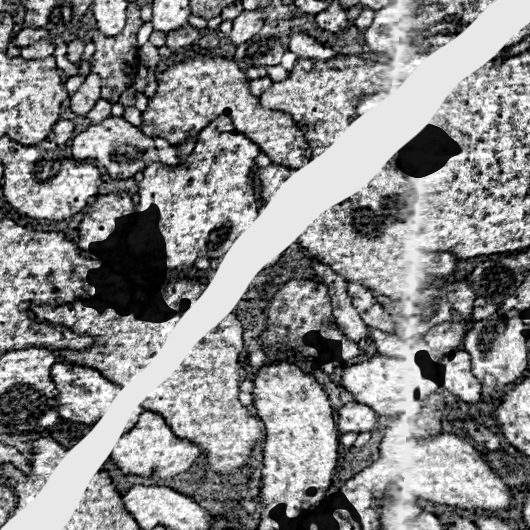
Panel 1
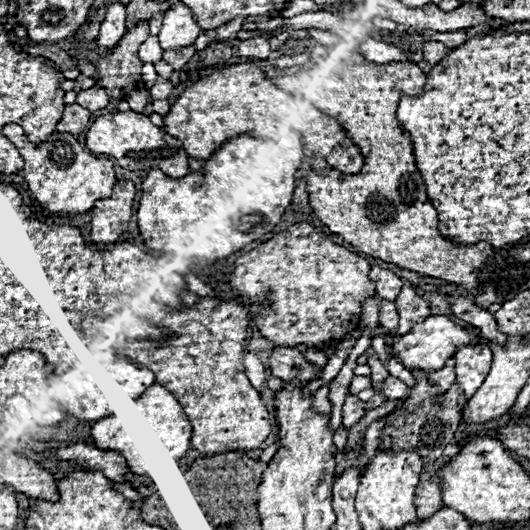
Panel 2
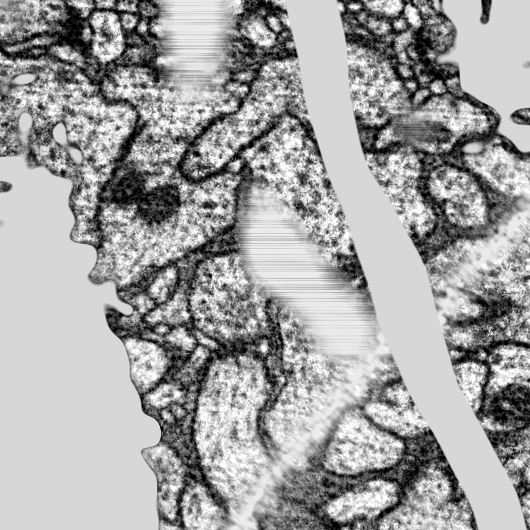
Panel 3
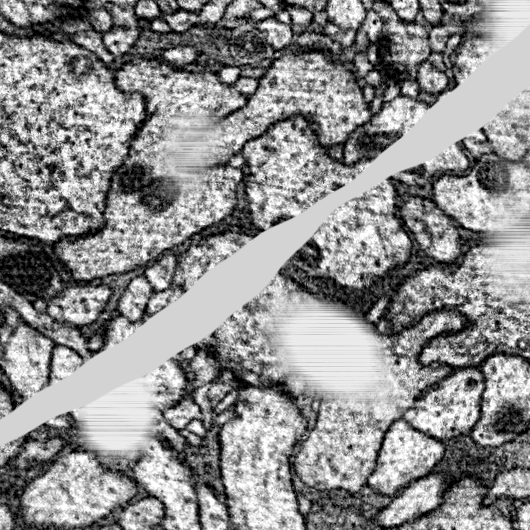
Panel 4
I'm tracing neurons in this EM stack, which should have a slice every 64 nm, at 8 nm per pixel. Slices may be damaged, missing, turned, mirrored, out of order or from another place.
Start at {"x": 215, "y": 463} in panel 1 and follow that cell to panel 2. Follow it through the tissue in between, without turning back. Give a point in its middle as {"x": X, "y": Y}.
{"x": 202, "y": 362}

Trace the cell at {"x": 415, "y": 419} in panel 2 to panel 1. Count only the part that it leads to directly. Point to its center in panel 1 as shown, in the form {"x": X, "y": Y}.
{"x": 431, "y": 423}

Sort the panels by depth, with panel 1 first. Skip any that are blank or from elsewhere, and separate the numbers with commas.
1, 3, 4, 2

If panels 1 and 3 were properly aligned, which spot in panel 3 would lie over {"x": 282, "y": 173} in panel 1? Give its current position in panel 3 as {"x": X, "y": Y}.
{"x": 219, "y": 178}

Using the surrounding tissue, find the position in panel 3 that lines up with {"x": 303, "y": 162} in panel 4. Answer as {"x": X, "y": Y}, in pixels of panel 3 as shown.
{"x": 296, "y": 164}

